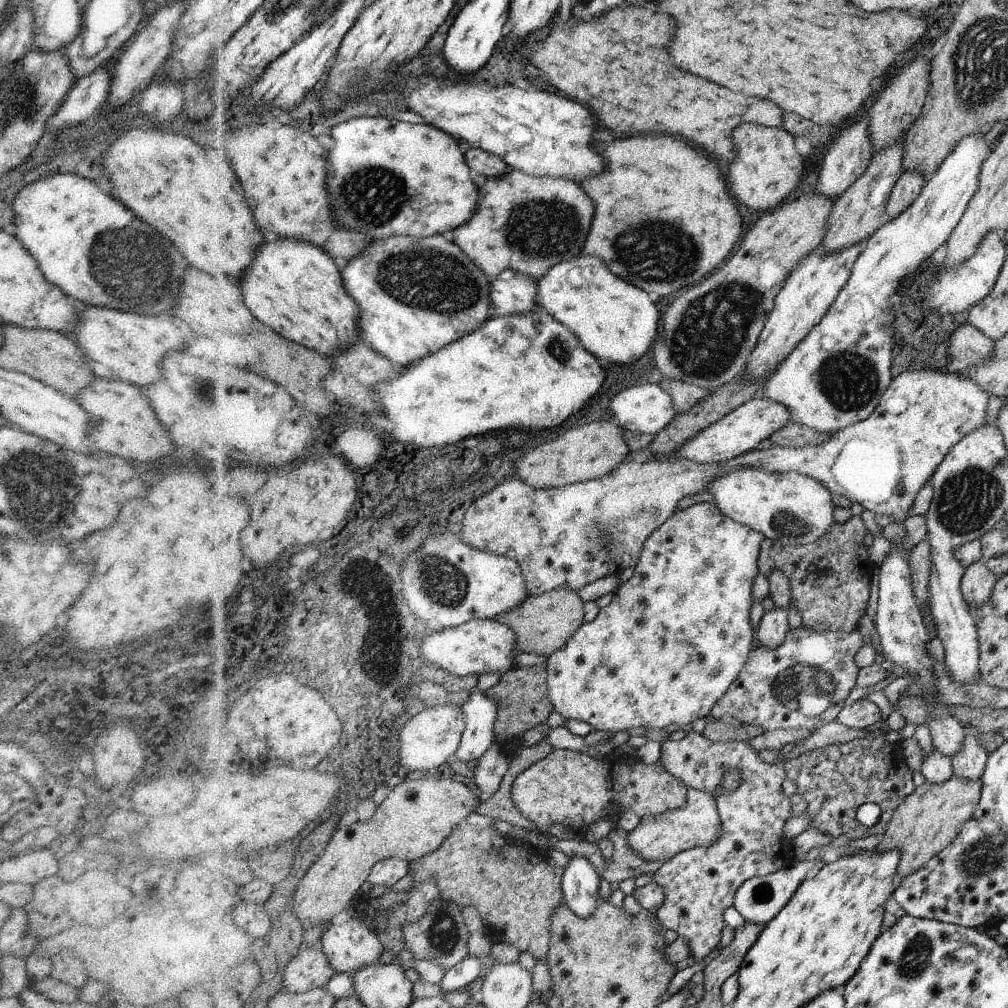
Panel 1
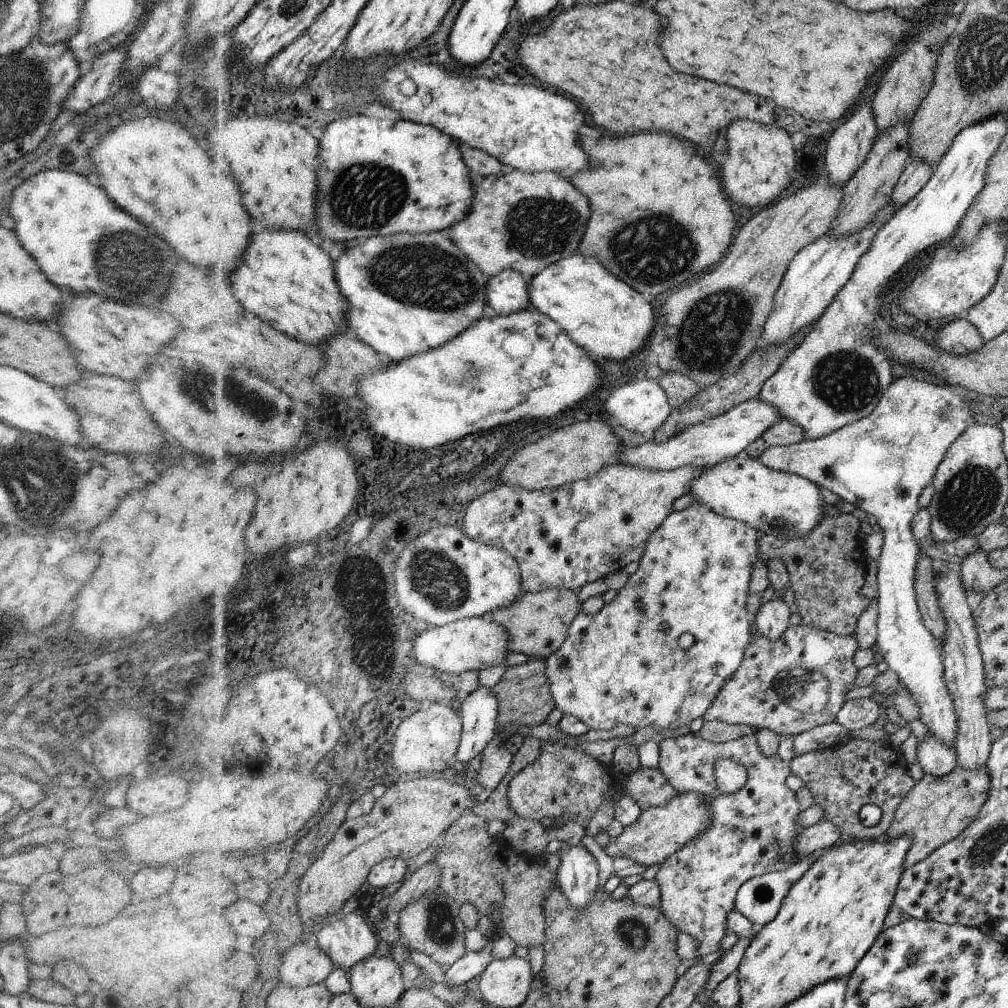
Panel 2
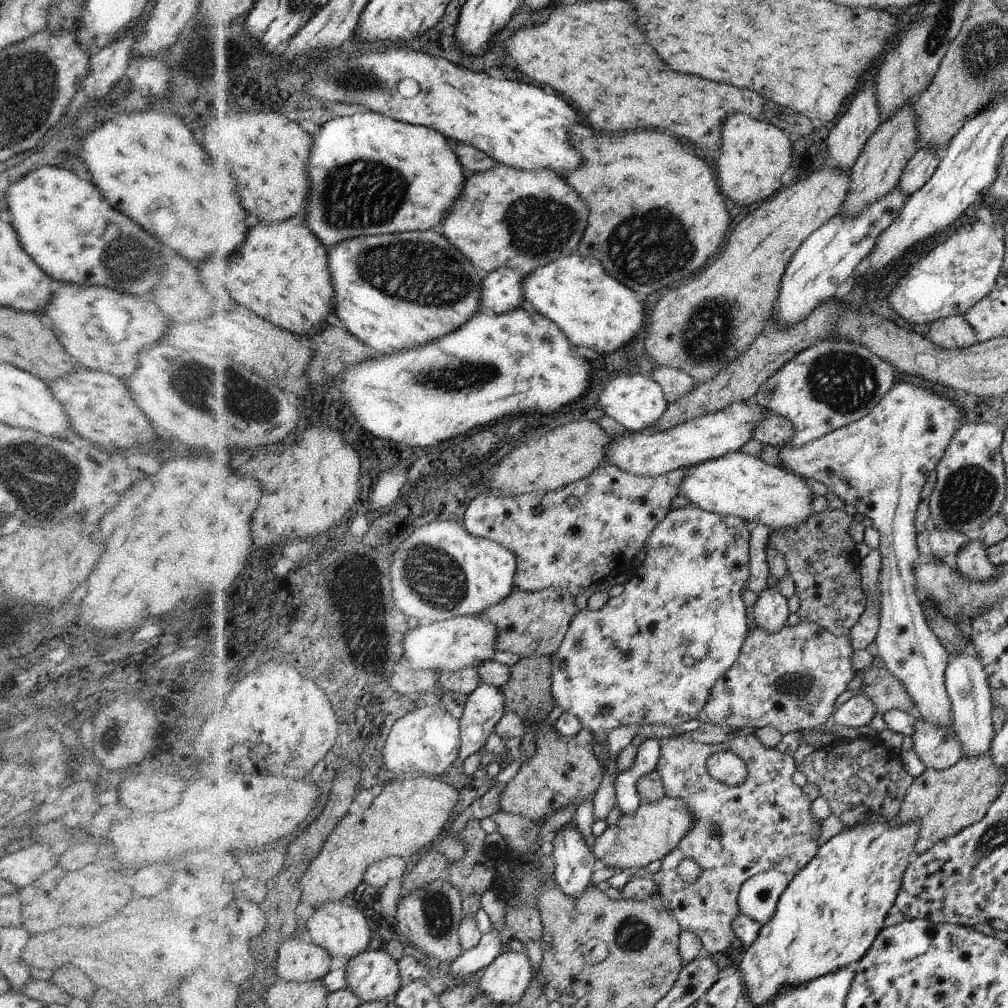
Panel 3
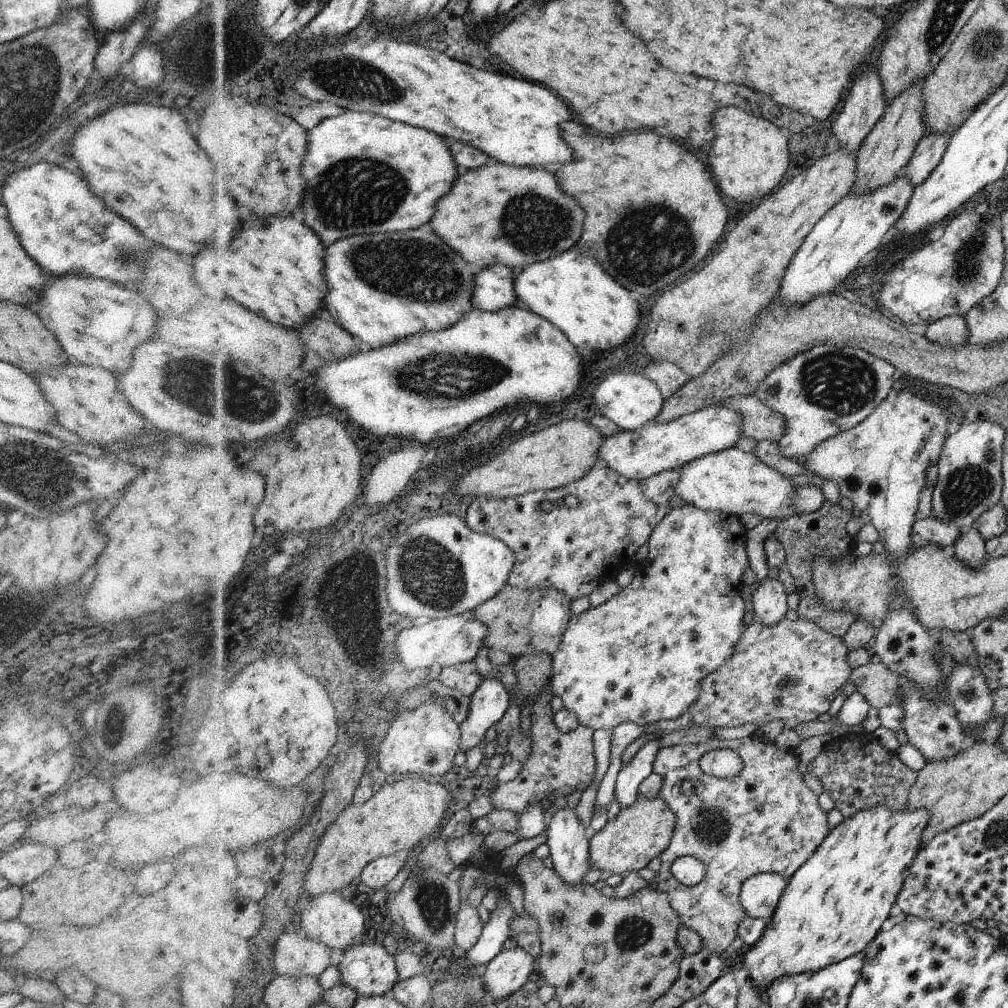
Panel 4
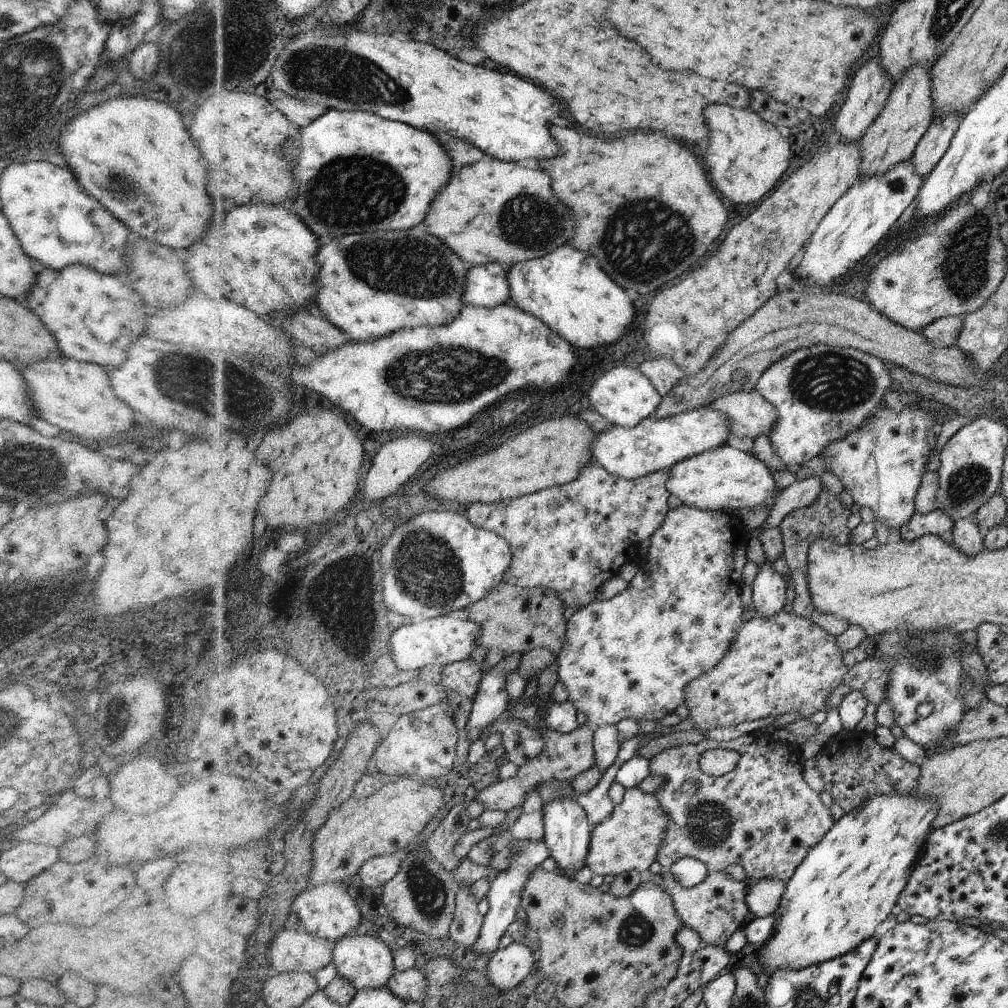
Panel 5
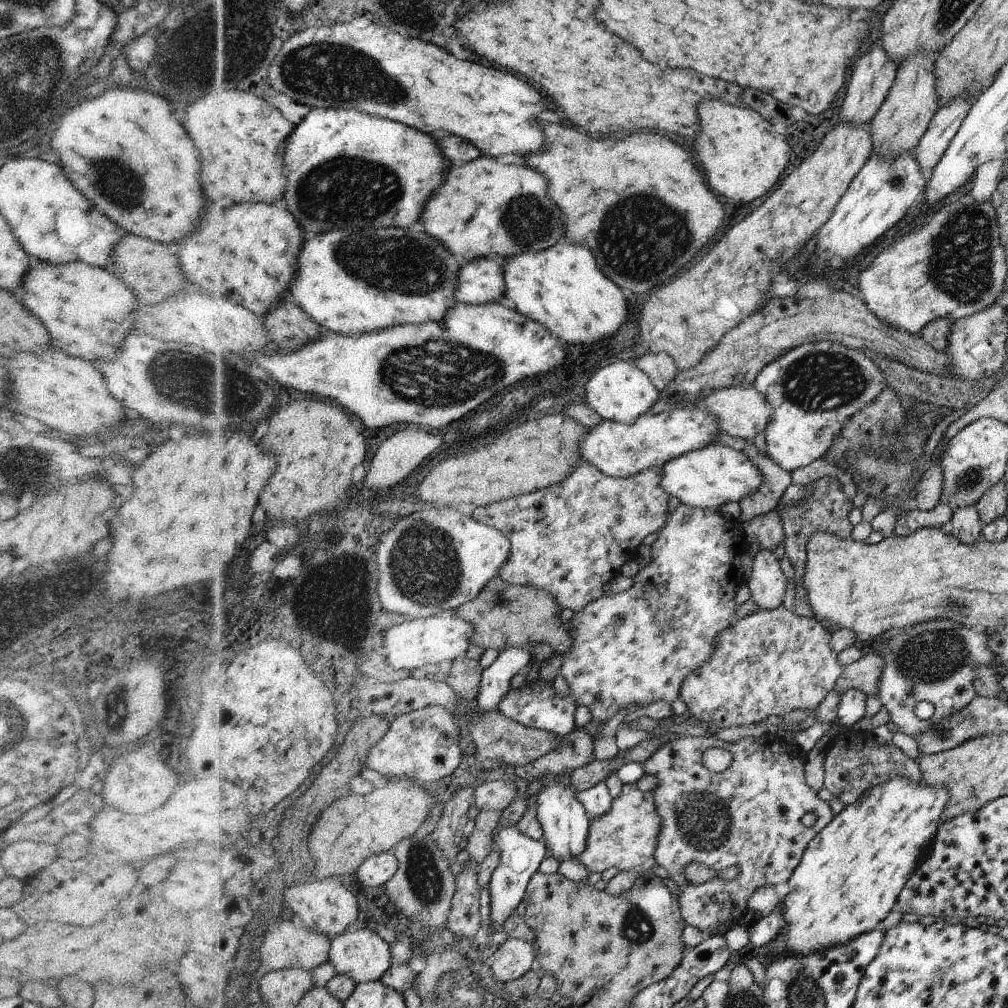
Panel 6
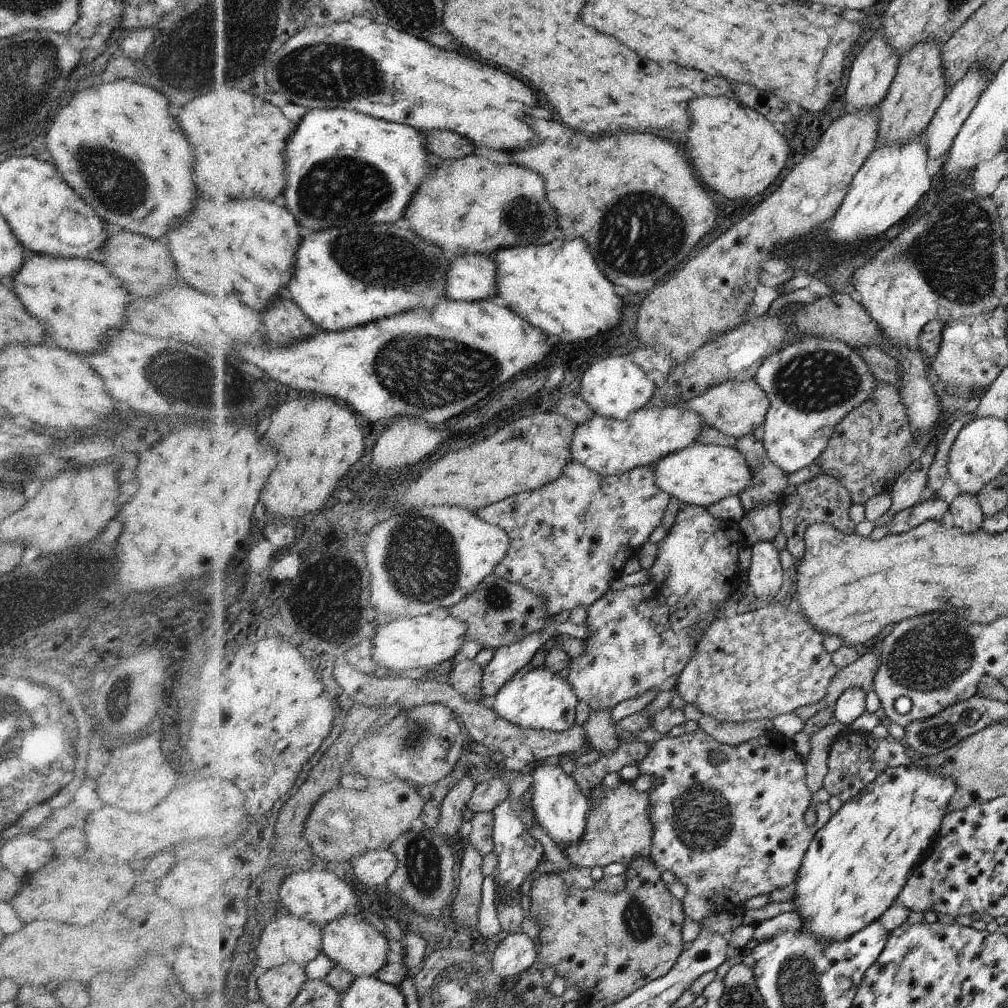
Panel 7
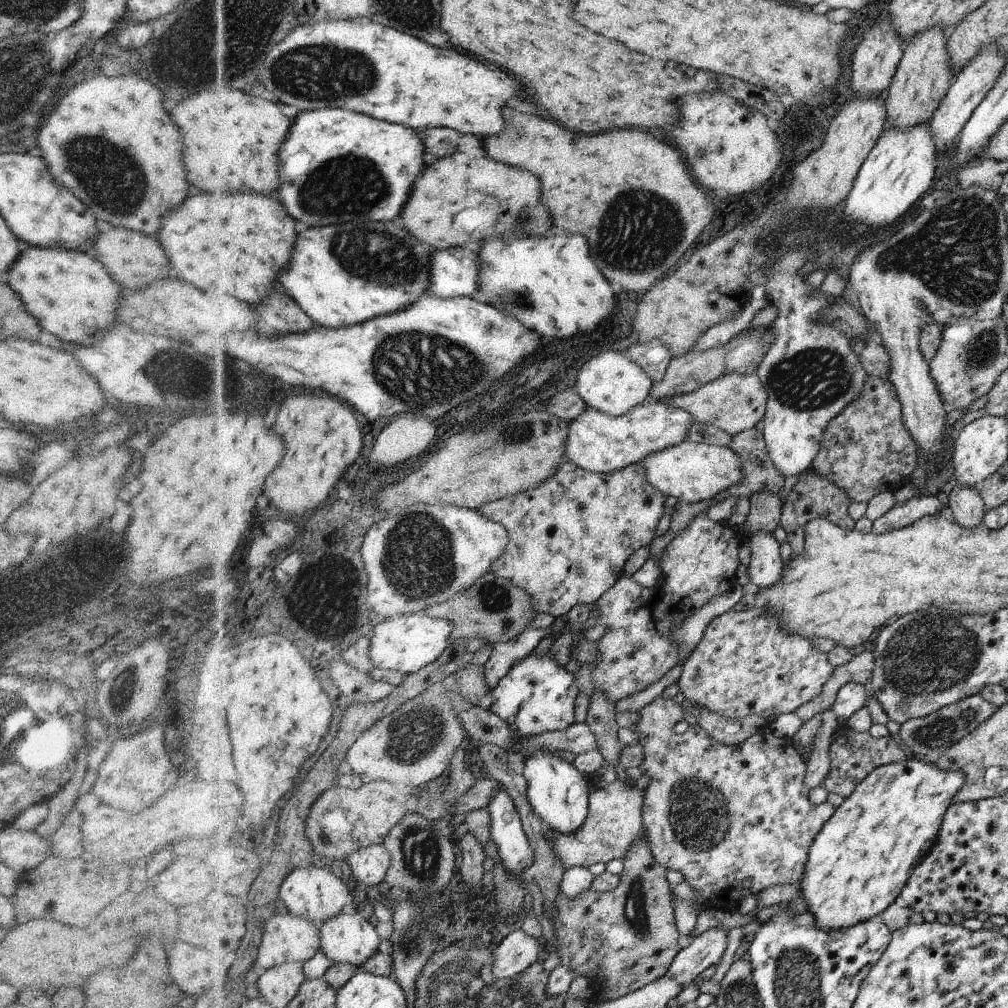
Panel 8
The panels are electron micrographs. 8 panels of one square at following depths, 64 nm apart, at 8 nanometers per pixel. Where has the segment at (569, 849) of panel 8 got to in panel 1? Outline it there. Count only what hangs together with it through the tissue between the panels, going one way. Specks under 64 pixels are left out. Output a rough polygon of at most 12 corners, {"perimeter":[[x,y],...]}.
{"perimeter":[[689,789],[686,806],[627,833],[646,862],[668,862],[722,838],[717,799]]}

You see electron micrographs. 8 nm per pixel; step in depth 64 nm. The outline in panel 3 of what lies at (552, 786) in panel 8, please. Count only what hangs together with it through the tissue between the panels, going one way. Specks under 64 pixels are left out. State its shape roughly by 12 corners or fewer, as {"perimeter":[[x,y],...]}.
{"perimeter":[[568,824],[556,832],[555,882],[580,896],[590,884],[594,856]]}

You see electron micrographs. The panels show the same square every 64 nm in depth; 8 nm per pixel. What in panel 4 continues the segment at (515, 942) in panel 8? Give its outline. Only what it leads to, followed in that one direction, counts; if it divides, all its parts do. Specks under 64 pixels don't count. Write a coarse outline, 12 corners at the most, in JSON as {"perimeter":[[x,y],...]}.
{"perimeter":[[519,946],[502,950],[484,972],[496,998],[515,994],[536,971]]}

